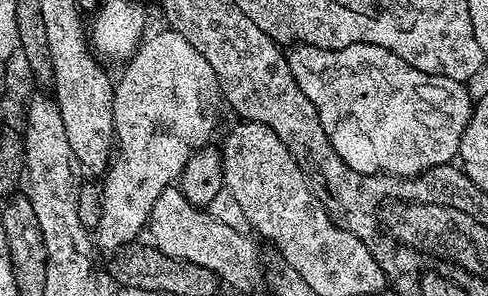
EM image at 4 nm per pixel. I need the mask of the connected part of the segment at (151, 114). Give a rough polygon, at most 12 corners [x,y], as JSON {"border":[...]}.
{"border":[[169,27],[114,85],[93,240],[143,236],[209,142],[218,80]]}

